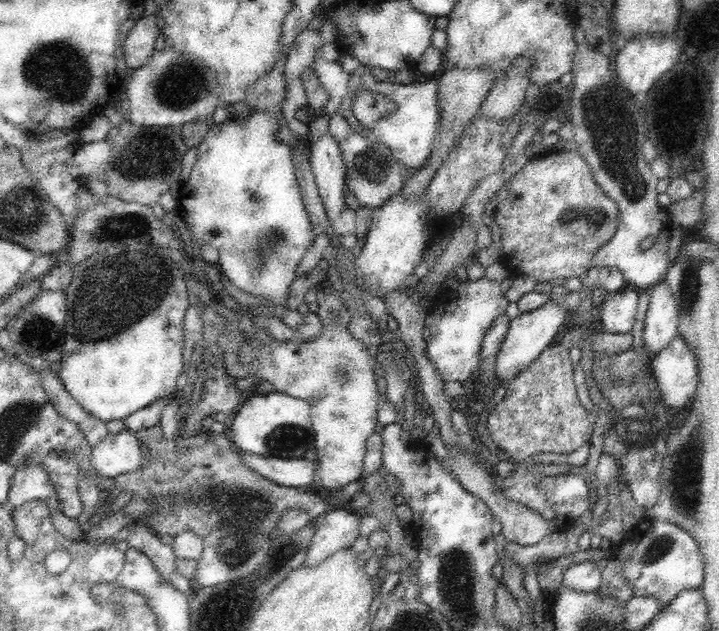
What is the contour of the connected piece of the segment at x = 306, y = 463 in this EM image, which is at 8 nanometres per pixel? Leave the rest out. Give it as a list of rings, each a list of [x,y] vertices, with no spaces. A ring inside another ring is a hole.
[[[239,452],[241,460],[248,469],[262,474],[264,479],[280,486],[288,486],[296,489],[311,488],[316,480],[318,472],[315,459],[305,457],[298,458],[266,458],[252,456],[252,454]]]

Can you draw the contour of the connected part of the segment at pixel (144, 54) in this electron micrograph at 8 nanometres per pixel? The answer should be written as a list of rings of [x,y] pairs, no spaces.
[[[146,13],[132,21],[132,29],[123,45],[123,54],[128,67],[140,68],[156,51],[154,44],[158,36],[156,18]]]

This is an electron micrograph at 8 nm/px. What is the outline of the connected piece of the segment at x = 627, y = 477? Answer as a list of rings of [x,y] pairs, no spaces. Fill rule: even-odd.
[[[653,447],[627,452],[619,458],[624,481],[628,481],[628,489],[636,499],[636,504],[649,512],[656,504],[661,490],[662,456],[656,455]]]

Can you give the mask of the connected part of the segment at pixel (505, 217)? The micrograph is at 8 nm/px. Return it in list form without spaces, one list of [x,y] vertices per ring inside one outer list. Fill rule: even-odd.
[[[545,148],[514,175],[505,199],[498,204],[492,216],[500,227],[502,263],[512,275],[523,273],[537,282],[562,282],[576,278],[590,268],[598,248],[602,248],[614,236],[618,215],[617,202],[602,192],[592,176],[590,165],[576,148]]]

